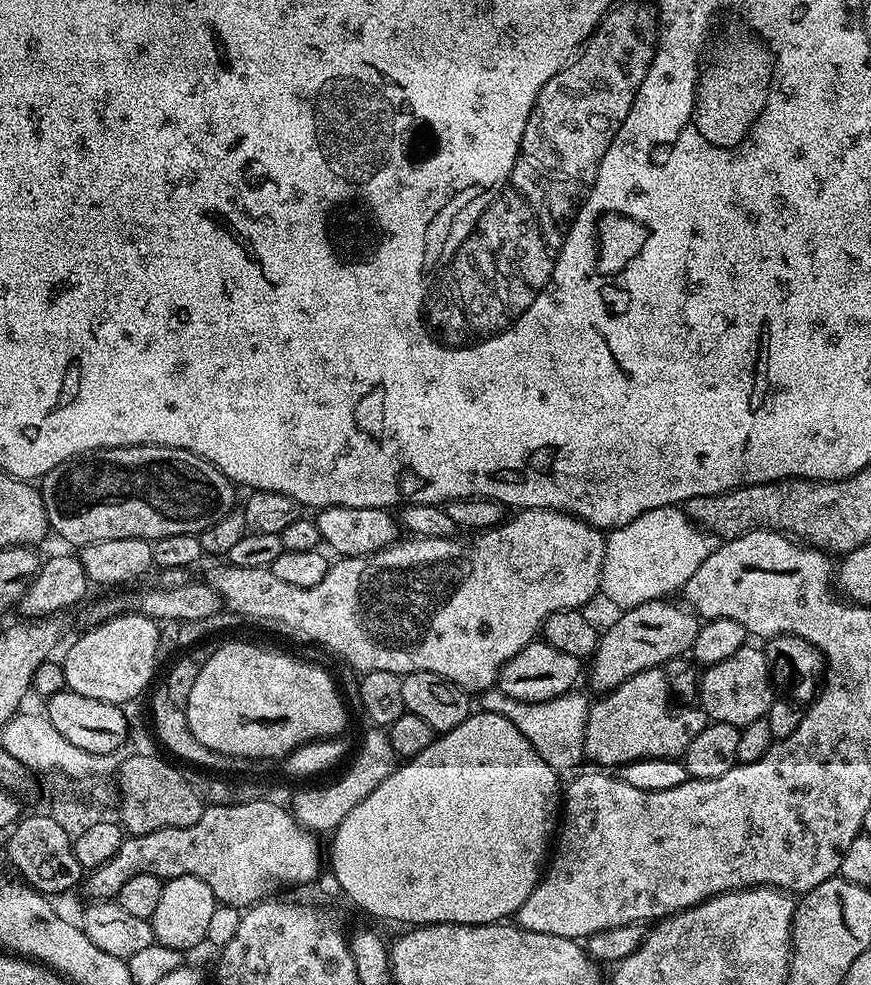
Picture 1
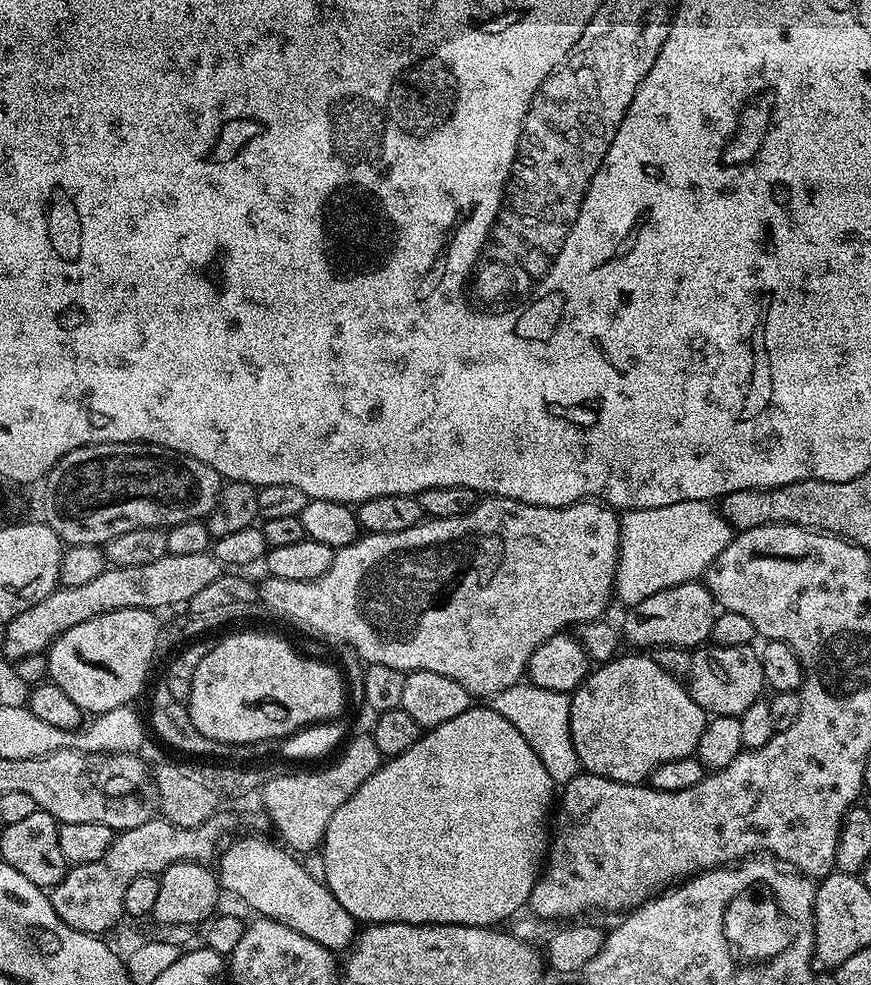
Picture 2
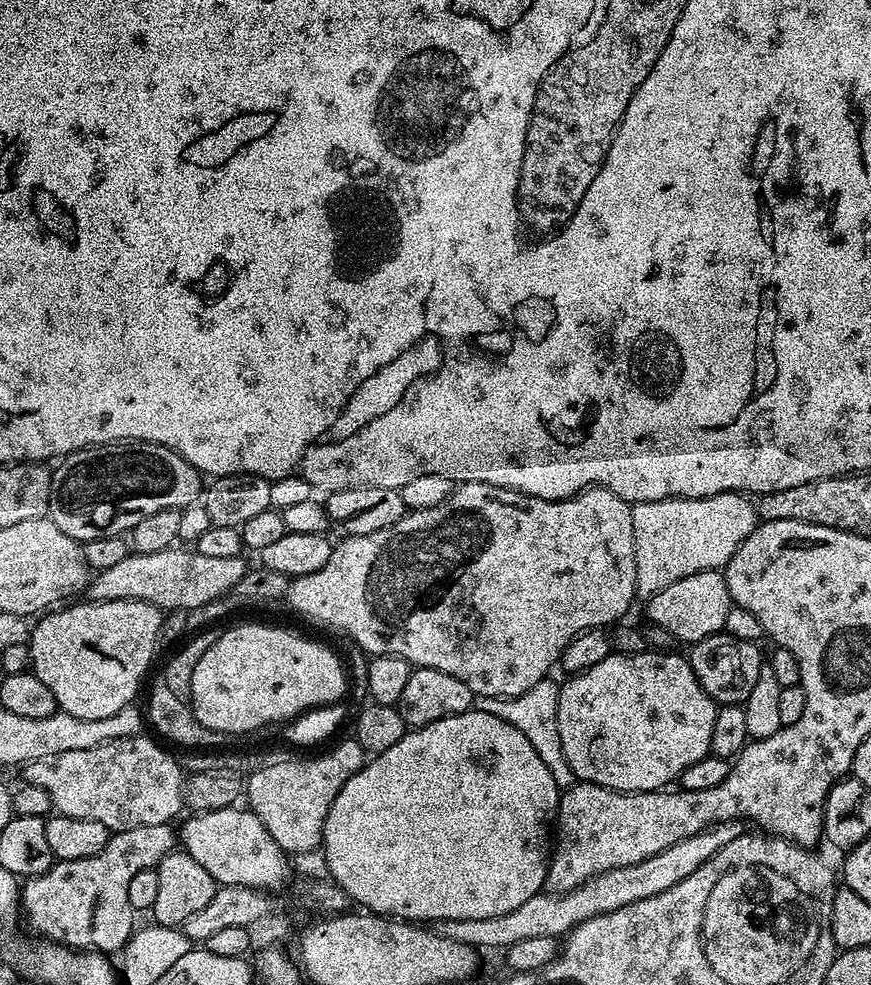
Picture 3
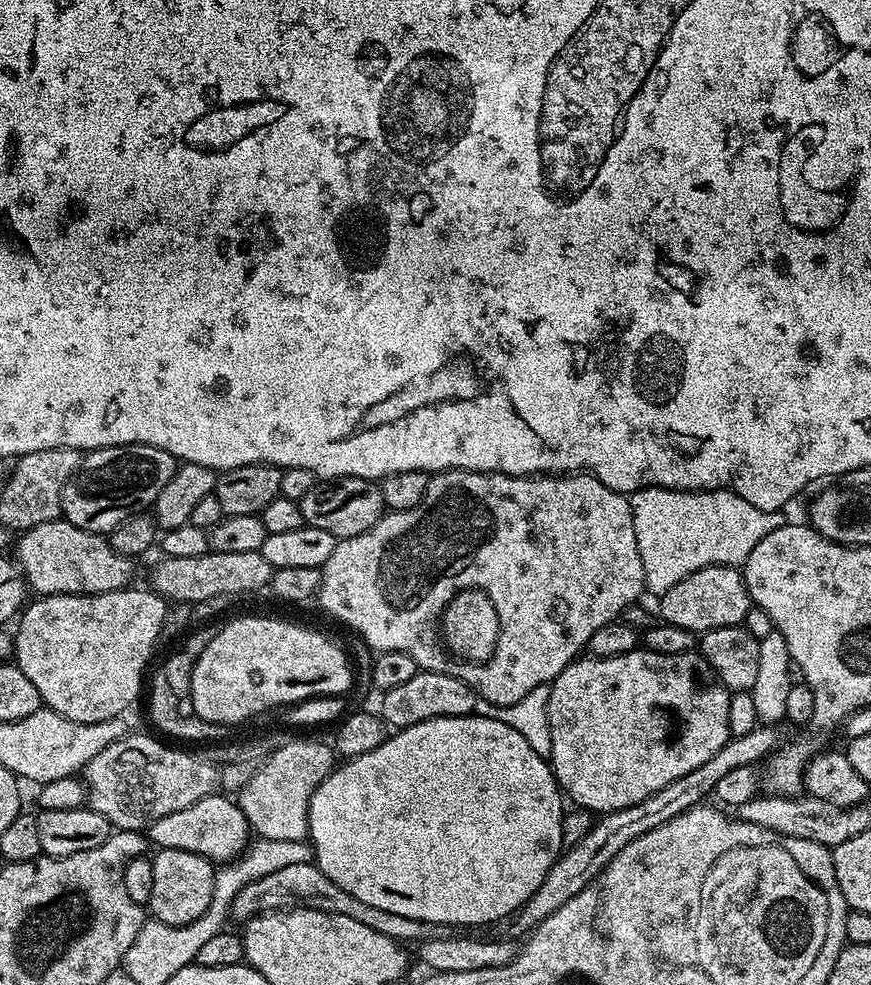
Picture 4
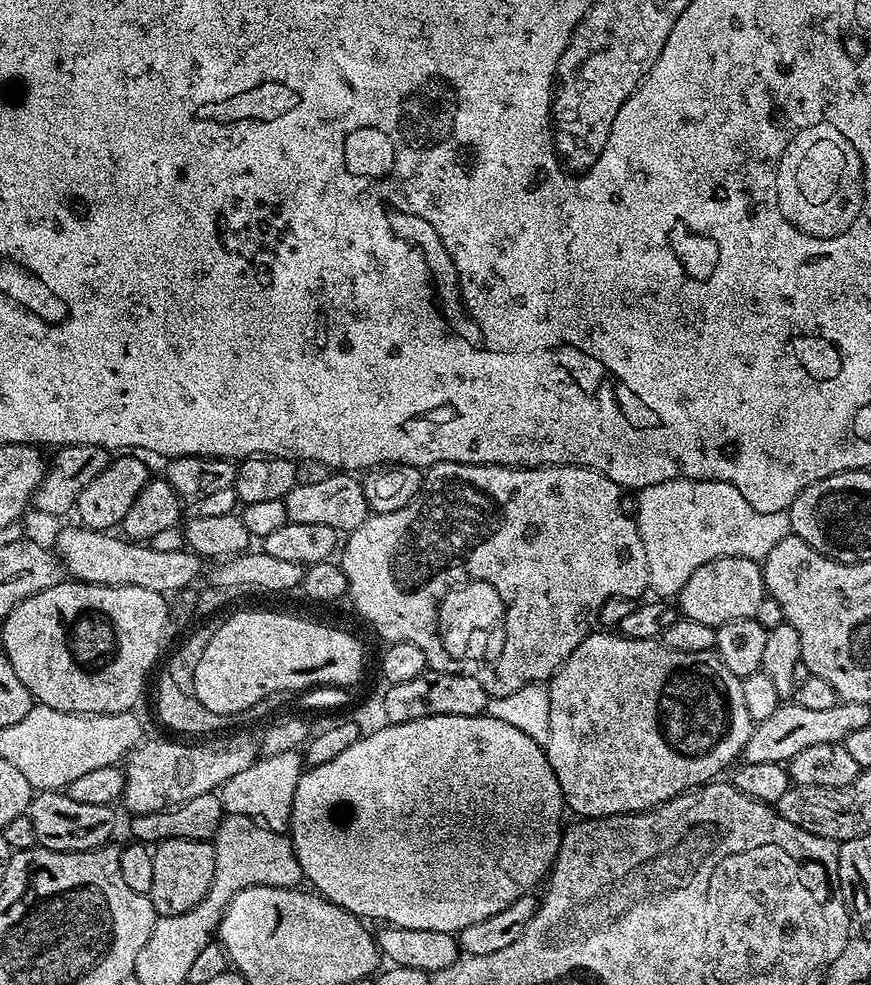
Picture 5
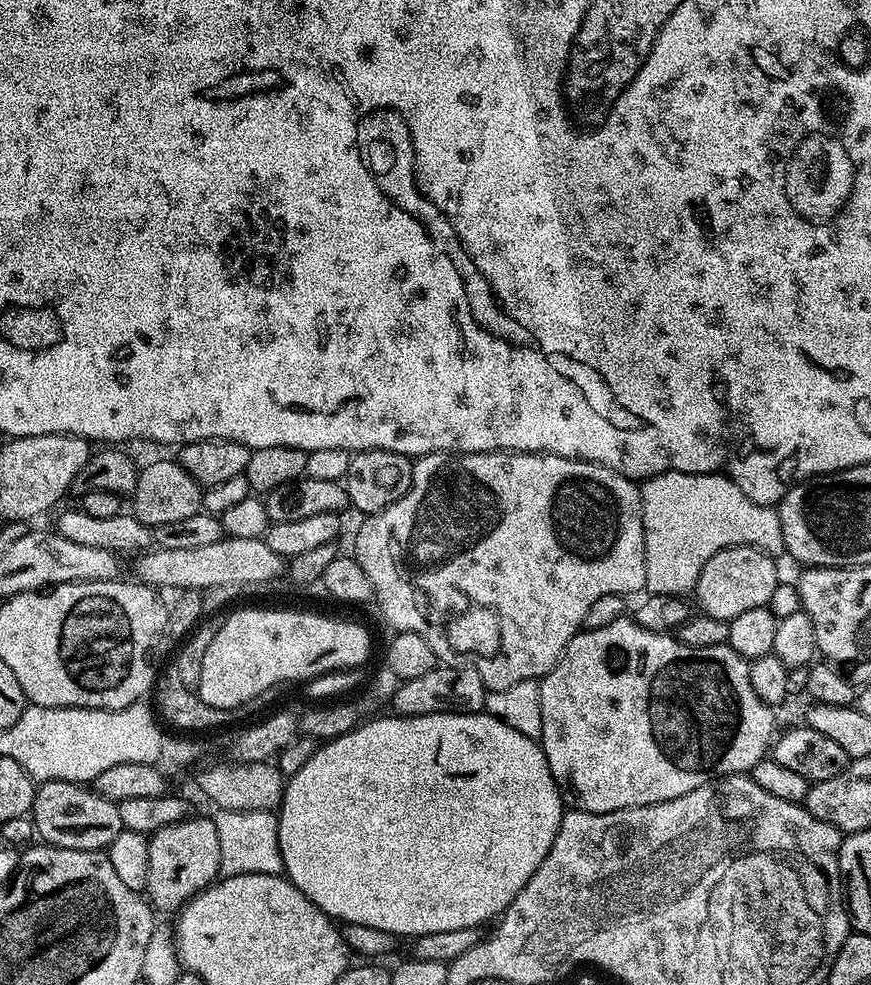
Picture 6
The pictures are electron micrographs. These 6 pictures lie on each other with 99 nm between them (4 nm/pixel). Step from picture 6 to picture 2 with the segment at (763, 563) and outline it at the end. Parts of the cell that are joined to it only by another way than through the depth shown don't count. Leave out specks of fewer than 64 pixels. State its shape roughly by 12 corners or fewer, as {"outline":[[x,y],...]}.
{"outline":[[707,583],[631,605],[622,636],[636,650],[695,650],[718,615]]}

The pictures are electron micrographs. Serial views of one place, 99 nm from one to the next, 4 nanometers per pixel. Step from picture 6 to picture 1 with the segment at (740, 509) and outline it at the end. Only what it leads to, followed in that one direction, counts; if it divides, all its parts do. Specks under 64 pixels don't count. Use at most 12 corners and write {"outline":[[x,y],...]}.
{"outline":[[683,507],[607,533],[600,592],[620,610],[671,597],[717,537]]}

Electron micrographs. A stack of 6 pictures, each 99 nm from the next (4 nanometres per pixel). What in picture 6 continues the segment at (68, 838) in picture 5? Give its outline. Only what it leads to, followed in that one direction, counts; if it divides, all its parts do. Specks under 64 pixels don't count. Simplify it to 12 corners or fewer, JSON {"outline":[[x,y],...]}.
{"outline":[[45,780],[30,813],[53,848],[99,852],[124,831],[92,786]]}

